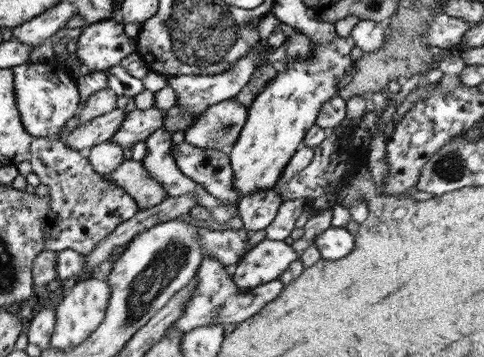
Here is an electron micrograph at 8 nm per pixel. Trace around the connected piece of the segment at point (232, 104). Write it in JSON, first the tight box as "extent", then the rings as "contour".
{"extent":[184,98,248,149],"contour":[[[228,98],[211,105],[184,132],[184,140],[199,148],[228,149],[236,143],[246,123],[248,110],[236,98]]]}

